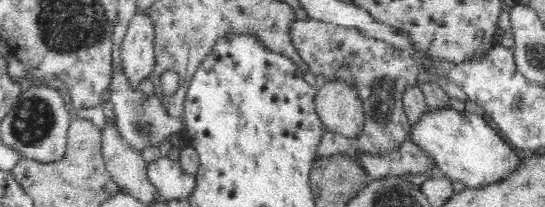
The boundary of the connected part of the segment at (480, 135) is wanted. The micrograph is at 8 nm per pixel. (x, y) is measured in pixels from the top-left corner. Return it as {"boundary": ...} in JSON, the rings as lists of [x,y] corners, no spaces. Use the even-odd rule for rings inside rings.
{"boundary":[[[453,108],[428,110],[411,129],[410,138],[435,160],[440,174],[470,189],[504,182],[522,162],[514,148],[504,141],[504,137],[474,112],[466,113]]]}

